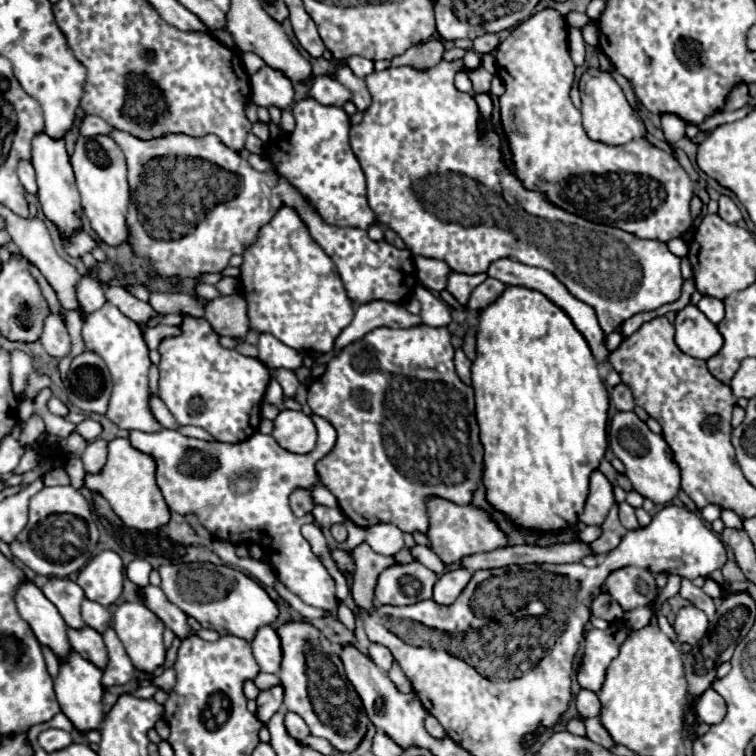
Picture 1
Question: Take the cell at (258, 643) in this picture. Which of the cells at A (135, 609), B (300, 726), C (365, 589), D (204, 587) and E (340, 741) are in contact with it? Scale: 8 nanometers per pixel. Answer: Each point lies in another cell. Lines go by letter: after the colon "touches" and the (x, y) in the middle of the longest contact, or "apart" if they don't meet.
A: apart
B: apart
C: apart
D: touches (259, 628)
E: touches (280, 649)

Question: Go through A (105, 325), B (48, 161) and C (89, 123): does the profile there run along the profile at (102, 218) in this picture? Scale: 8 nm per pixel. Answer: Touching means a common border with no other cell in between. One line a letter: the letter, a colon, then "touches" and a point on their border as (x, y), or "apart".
A: apart
B: touches (77, 191)
C: touches (95, 135)

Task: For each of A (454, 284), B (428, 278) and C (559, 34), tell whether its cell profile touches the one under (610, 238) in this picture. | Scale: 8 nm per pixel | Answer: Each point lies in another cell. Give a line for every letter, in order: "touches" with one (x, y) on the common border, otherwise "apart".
A: touches (468, 273)
B: touches (435, 259)
C: touches (583, 217)

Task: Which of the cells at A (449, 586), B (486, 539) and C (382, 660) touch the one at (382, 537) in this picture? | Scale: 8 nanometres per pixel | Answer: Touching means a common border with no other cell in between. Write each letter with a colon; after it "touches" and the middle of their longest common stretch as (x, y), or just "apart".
A: apart
B: apart
C: apart

